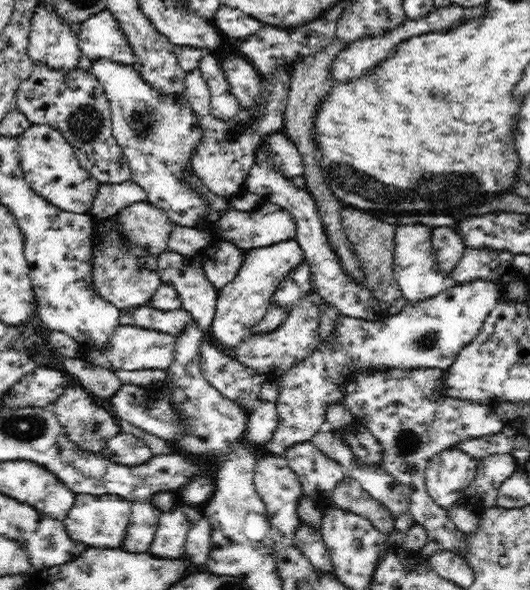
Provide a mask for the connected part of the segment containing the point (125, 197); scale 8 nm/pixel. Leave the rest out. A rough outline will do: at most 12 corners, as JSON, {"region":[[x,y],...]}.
{"region":[[131,180],[101,183],[90,215],[111,218],[131,203],[146,201]]}

